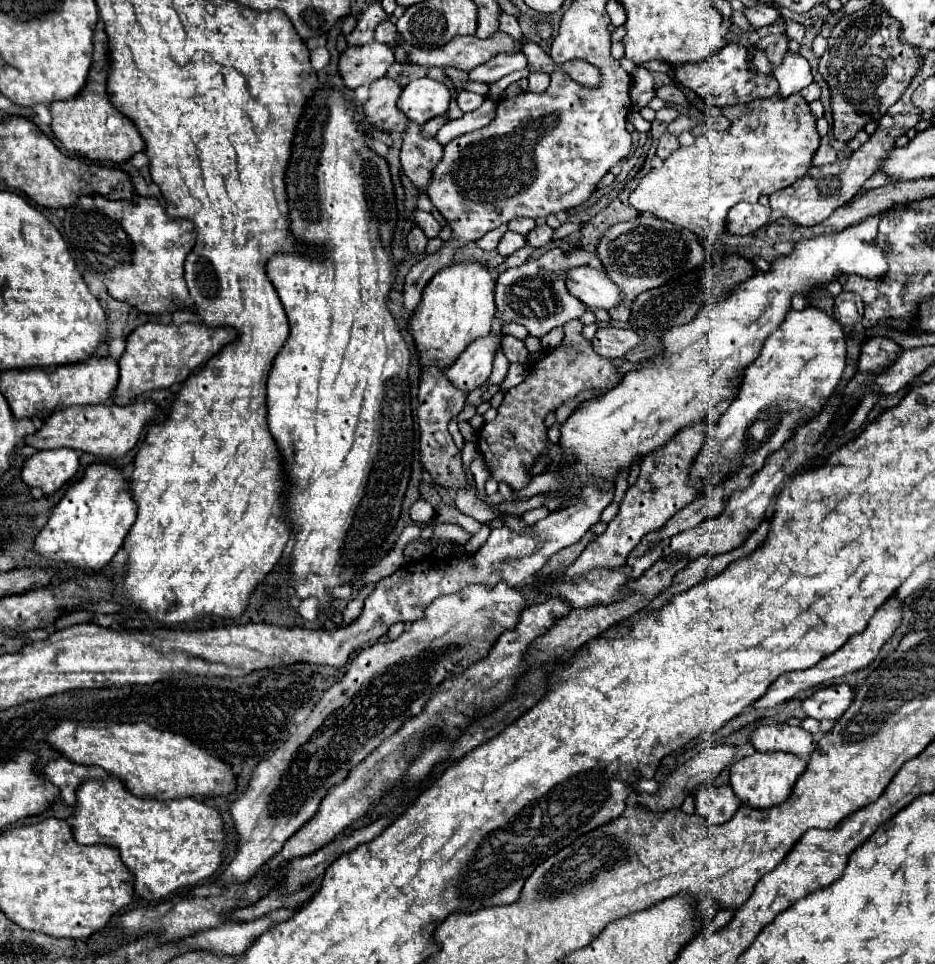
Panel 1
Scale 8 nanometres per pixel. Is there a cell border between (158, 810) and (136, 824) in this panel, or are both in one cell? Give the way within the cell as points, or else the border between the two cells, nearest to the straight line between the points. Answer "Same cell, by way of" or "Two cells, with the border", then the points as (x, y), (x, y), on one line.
Same cell, by way of (155, 812)

